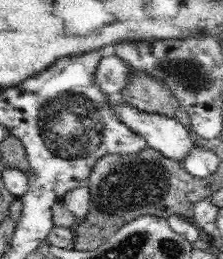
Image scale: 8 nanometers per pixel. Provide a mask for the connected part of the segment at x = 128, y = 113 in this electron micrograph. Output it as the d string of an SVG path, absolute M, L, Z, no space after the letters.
M123 100L115 104L112 110L133 129L133 132L143 136L149 147L171 160L182 163L183 158L195 146L189 130L175 117L137 111L124 104Z

